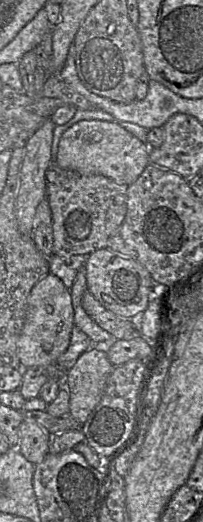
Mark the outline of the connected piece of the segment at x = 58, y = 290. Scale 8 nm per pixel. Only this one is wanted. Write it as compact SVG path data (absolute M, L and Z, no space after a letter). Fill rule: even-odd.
M51 273L42 276L28 295L25 321L16 343L16 353L22 369L55 364L69 346L73 320L70 289Z

